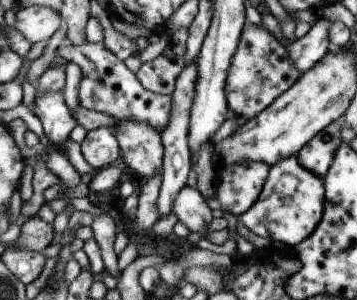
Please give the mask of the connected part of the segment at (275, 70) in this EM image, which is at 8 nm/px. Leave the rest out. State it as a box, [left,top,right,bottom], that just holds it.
[224,23,300,121]

